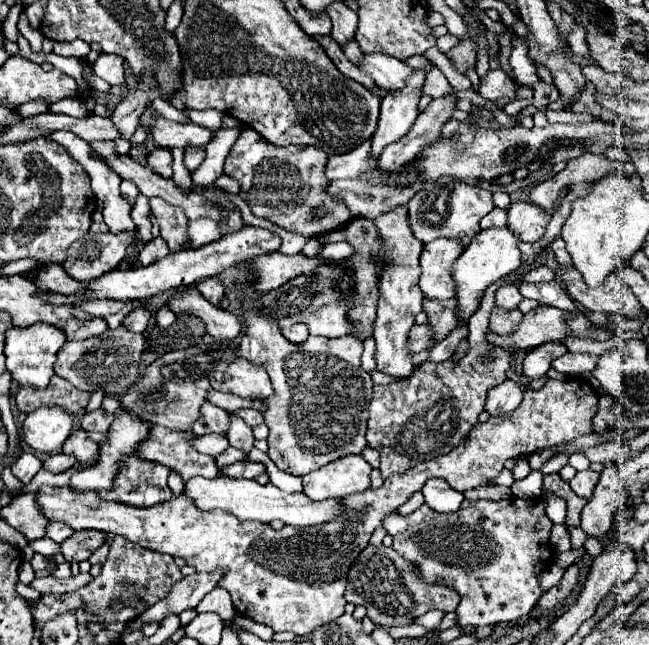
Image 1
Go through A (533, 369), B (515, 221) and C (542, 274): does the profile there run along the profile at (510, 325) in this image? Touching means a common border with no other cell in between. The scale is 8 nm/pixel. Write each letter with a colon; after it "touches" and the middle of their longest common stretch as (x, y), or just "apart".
A: apart
B: apart
C: apart

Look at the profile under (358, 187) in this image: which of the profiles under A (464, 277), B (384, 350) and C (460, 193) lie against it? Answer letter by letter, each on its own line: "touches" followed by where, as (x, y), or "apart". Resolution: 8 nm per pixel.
A: apart
B: touches (389, 209)
C: touches (415, 193)

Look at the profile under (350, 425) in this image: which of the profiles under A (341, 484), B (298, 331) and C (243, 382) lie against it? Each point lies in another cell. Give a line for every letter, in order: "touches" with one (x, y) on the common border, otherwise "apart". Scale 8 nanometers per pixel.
A: touches (330, 462)
B: touches (290, 340)
C: touches (265, 370)

